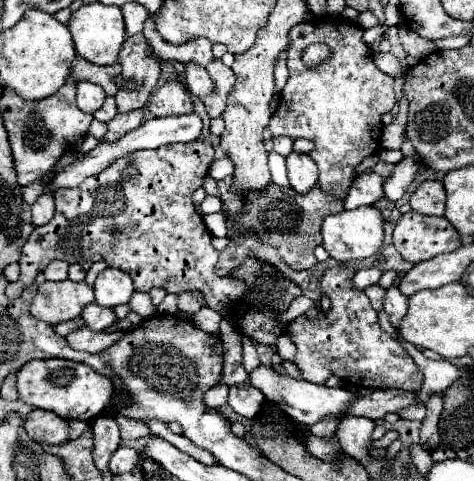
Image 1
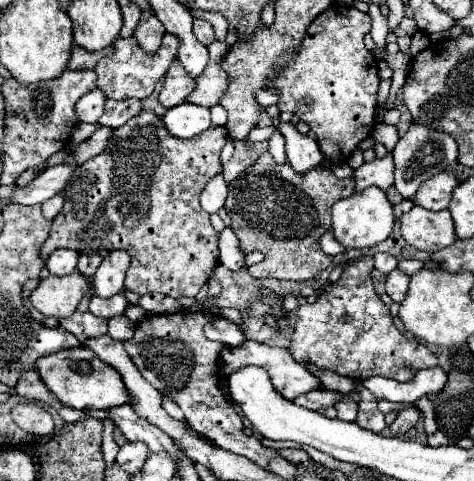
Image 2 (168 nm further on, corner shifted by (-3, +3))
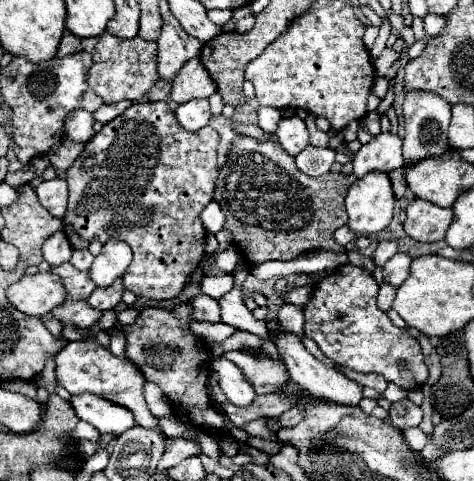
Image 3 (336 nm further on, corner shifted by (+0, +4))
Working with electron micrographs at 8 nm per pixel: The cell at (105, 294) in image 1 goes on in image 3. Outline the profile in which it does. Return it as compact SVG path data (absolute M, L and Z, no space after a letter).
M108 240L108 244L102 246L102 252L94 258L90 278L98 284L98 288L108 288L128 270L130 262L132 250L128 248L128 244L120 240Z

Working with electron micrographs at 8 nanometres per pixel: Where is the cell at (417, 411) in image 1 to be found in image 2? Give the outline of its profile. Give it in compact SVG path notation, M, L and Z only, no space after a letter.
M380 400L378 401L378 409L383 412L384 414L387 414L389 412L399 412L401 409L405 409L407 407L415 407L415 404L409 404L409 403L392 403L387 400Z

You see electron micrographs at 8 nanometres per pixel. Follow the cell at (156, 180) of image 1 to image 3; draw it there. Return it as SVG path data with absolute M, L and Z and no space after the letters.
M134 102L116 120L104 124L66 170L64 176L70 196L62 218L64 224L86 242L98 240L100 244L106 244L108 240L122 240L130 244L134 260L130 270L122 276L126 290L152 300L176 298L204 258L206 228L200 220L200 212L212 200L218 176L218 142L220 136L210 126L204 126L198 132L186 132L166 102Z

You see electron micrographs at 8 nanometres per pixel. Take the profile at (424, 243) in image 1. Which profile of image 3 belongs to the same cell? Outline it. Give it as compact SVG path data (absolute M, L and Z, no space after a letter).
M418 198L406 208L406 214L408 214L408 218L404 222L404 230L410 238L414 238L418 242L440 242L440 240L444 240L446 230L452 224L452 218L454 218L452 208L440 208L440 206L434 206L430 202L418 200Z

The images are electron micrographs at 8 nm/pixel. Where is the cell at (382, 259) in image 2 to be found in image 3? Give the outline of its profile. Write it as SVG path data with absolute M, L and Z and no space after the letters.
M380 242L380 244L376 246L376 252L374 252L374 258L372 258L372 260L374 260L376 266L382 268L396 252L398 252L398 246L396 246L394 242Z

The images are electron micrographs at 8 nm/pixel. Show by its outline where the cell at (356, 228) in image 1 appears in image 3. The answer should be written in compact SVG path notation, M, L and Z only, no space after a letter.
M370 172L350 186L344 198L348 228L356 236L372 236L388 228L394 208L394 192L384 172Z

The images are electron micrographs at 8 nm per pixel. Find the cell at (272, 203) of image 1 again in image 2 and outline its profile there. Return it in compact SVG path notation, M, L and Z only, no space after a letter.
M265 151L227 189L225 209L231 217L231 229L241 241L241 251L261 251L265 255L263 263L249 267L251 277L307 281L333 263L333 257L319 249L319 237L331 229L333 203L355 191L355 177L337 179L333 171L323 167L297 173L289 163L277 165Z

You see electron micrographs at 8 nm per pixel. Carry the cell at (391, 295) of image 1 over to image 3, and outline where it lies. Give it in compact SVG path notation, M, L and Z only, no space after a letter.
M402 252L394 254L394 256L384 264L384 268L382 268L384 280L386 280L390 286L400 288L400 284L408 278L410 262L412 262L412 258L410 258L408 254L402 254Z

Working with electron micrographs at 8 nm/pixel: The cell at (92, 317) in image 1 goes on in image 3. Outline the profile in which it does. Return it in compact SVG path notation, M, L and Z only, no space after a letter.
M118 278L112 286L108 288L96 288L90 298L88 298L88 304L100 312L106 312L106 310L114 310L116 304L120 304L122 300L122 292L124 292L124 286L122 286L122 280Z

